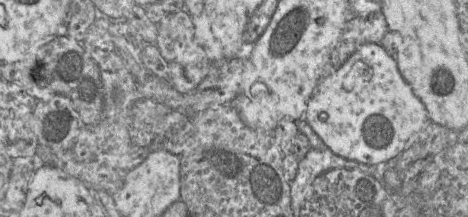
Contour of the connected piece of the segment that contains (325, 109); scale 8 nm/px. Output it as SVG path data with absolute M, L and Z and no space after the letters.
M375 43L363 44L332 75L318 84L303 118L331 152L366 165L396 159L408 140L430 121L425 106L399 72L395 56Z

